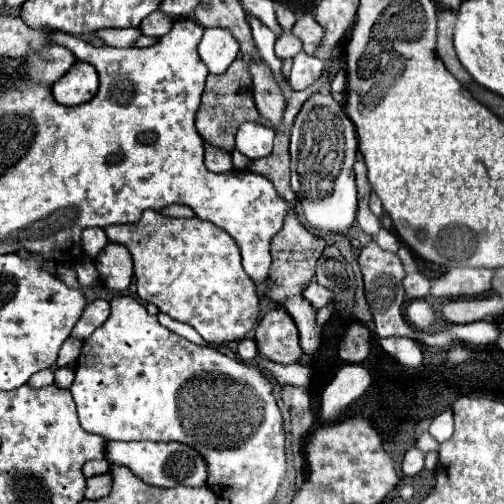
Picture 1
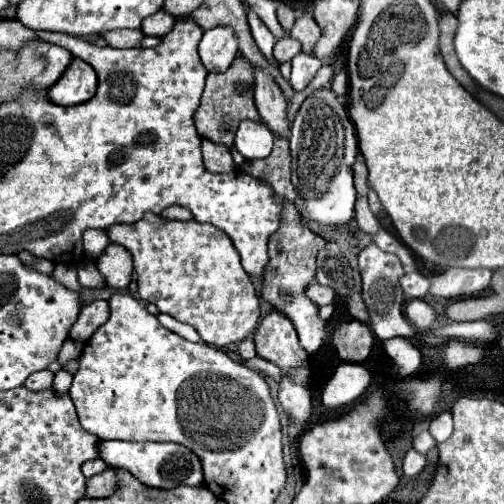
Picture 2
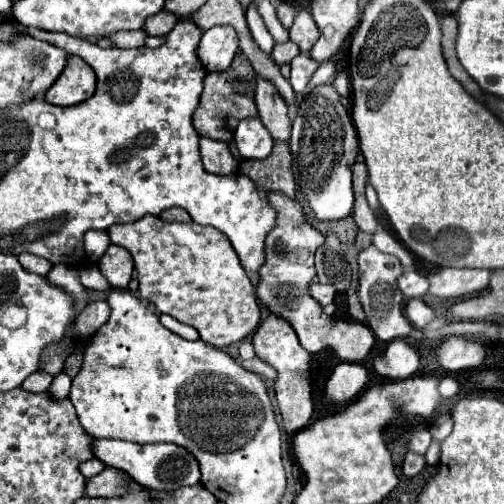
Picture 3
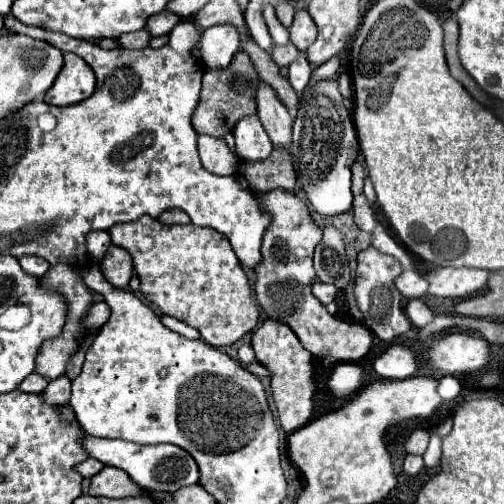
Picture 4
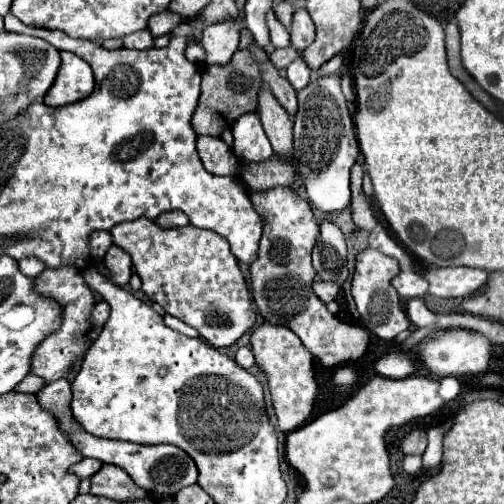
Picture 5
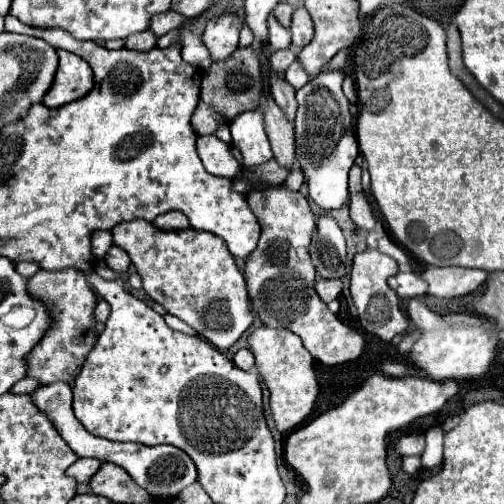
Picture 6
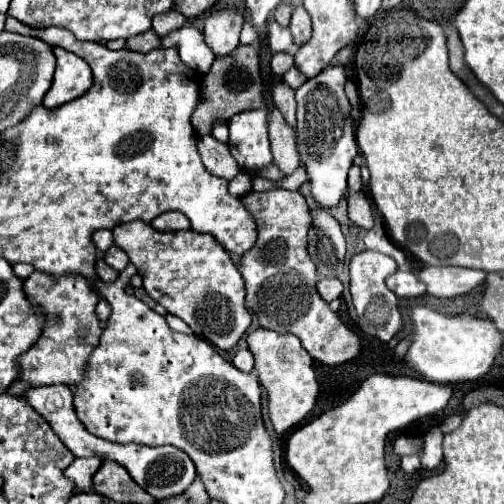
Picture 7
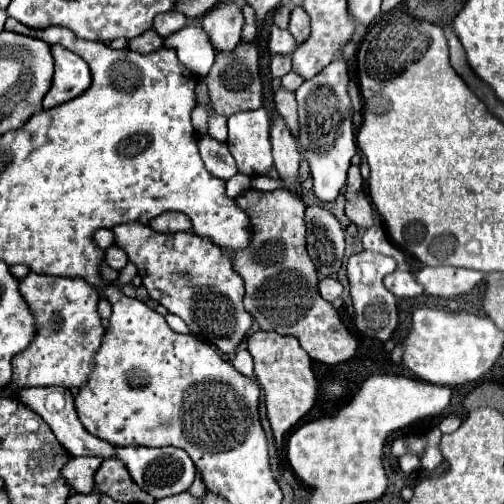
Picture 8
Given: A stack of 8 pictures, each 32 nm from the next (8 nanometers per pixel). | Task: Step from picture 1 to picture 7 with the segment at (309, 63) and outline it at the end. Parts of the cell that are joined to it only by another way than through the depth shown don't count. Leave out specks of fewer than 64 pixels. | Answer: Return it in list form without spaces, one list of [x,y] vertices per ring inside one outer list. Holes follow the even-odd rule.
[[[290,68],[290,70],[282,76],[282,82],[284,82],[286,86],[290,86],[292,90],[296,90],[296,88],[300,88],[300,84],[306,82],[306,76],[302,76],[300,72],[296,72],[296,68]]]

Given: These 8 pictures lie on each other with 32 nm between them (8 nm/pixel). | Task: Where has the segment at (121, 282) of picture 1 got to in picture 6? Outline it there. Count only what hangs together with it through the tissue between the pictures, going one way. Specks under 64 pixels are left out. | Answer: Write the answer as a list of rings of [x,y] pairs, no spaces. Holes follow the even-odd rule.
[[[112,246],[112,248],[108,250],[108,254],[106,254],[104,260],[106,260],[106,264],[108,264],[114,272],[118,272],[118,274],[126,272],[128,266],[130,266],[128,254],[126,254],[122,248],[118,248],[118,246]]]

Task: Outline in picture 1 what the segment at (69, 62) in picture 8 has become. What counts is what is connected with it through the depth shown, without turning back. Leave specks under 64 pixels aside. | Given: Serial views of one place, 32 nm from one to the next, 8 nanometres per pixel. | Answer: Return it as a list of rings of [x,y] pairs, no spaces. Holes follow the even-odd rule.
[[[76,62],[54,86],[52,96],[62,106],[78,106],[94,98],[98,90],[98,74],[92,64]]]

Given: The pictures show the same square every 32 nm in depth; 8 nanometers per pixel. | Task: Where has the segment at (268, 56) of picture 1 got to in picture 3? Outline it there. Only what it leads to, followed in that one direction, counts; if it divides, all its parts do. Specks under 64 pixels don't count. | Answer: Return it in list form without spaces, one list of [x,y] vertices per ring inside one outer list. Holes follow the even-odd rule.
[[[252,2],[252,4],[248,6],[248,10],[246,10],[246,20],[248,20],[248,28],[250,28],[252,38],[256,40],[256,44],[258,44],[264,52],[270,54],[270,52],[272,52],[272,46],[274,46],[274,40],[272,40],[268,28],[266,28],[262,16],[258,14],[258,4],[256,4],[256,2]]]

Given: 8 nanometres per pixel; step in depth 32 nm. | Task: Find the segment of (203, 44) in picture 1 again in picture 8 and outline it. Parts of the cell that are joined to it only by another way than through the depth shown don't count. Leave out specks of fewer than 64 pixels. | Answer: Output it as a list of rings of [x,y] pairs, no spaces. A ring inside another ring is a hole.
[[[222,2],[204,16],[202,28],[208,30],[212,46],[218,52],[232,50],[242,38],[242,28],[244,28],[242,8],[236,6],[234,2]]]

